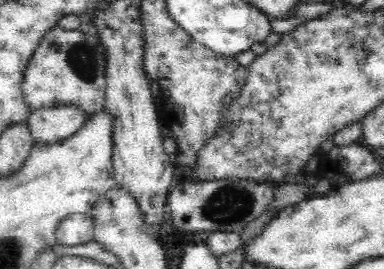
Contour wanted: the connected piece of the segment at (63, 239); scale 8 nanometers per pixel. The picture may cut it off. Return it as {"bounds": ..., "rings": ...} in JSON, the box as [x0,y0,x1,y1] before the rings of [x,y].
{"bounds":[54,214,93,246],"rings":[[[88,214],[66,215],[55,232],[54,243],[76,246],[93,240],[93,216]]]}

